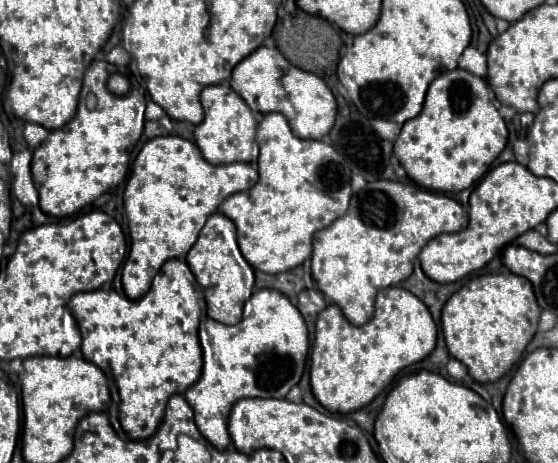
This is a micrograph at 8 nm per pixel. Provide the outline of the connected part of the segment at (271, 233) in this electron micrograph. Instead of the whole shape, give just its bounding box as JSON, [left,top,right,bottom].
[220,113,350,273]

